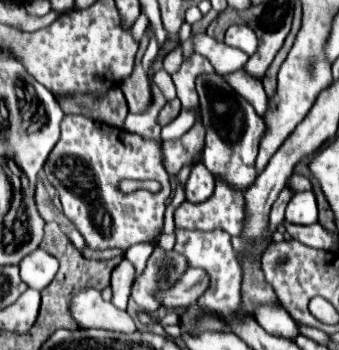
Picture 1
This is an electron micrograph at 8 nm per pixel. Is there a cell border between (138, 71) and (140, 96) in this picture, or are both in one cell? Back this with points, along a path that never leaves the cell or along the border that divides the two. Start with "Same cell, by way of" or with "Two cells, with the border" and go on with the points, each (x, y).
Same cell, by way of (138, 84)

